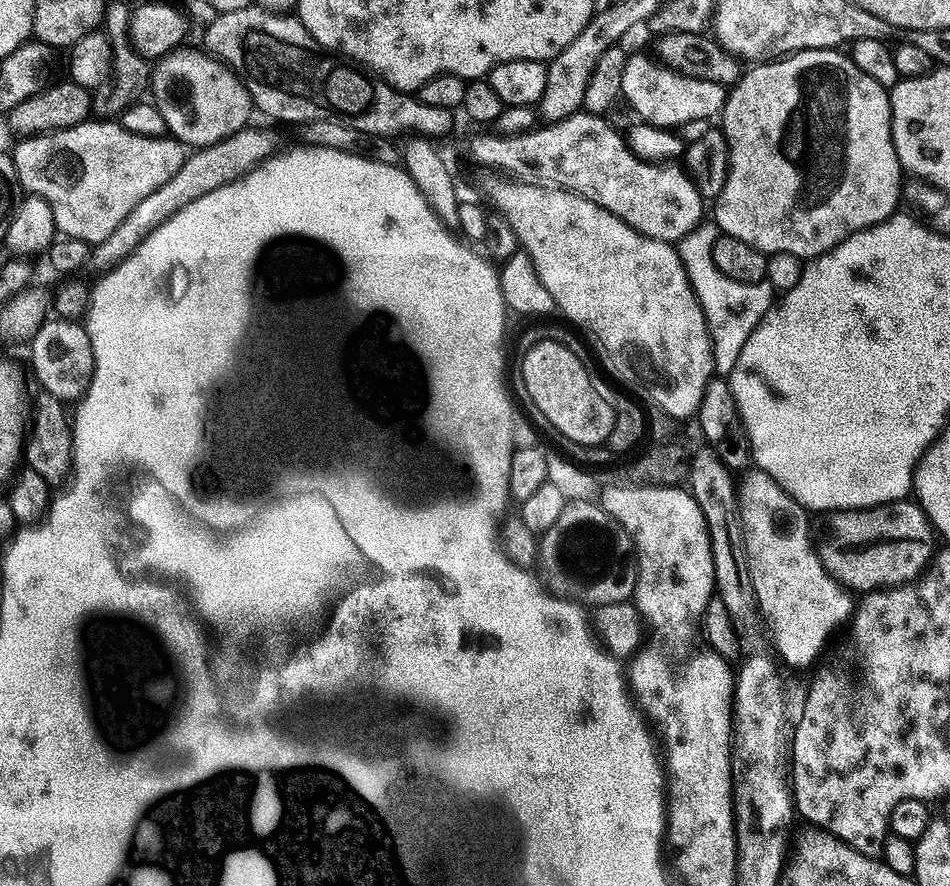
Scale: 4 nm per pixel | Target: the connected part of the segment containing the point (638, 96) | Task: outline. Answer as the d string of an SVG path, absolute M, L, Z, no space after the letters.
M629 55L622 70L620 95L623 102L637 112L639 119L654 127L669 130L677 129L678 124L692 124L695 120L708 120L719 117L724 111L725 85L718 82L706 82L702 78L683 76L657 62L651 55Z

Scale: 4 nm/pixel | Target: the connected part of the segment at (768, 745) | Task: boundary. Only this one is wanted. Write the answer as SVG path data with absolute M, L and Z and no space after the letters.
M745 659L738 670L743 672L744 680L738 676L734 680L734 690L740 693L740 756L748 760L748 772L744 772L744 788L732 788L732 814L738 812L760 812L762 820L776 822L781 829L788 824L787 820L794 816L794 801L790 791L790 757L792 755L792 739L796 727L804 717L805 693L784 692L784 680L780 677L779 667L773 664L752 664Z

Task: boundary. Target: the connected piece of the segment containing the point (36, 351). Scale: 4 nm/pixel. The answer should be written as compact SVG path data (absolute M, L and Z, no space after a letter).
M48 318L30 341L32 368L43 391L63 402L79 401L92 387L94 350L83 323L72 318Z

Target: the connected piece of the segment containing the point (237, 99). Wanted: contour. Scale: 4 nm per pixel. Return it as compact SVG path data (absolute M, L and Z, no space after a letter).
M188 47L175 48L151 65L151 99L162 118L166 118L168 132L181 144L197 149L243 130L254 105L243 80L223 59Z

